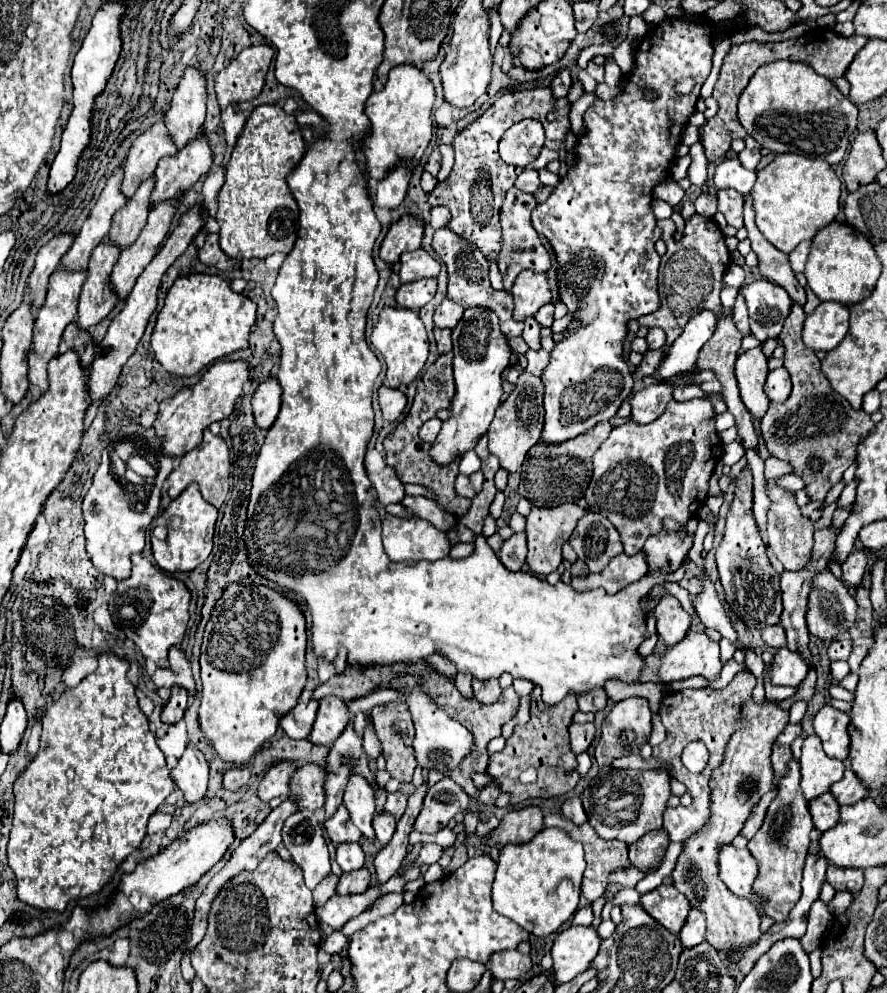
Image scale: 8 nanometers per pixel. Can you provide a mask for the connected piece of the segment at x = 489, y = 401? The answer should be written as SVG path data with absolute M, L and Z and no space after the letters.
M468 308L464 310L462 320L452 330L454 342L454 384L456 394L450 404L450 418L442 422L440 434L432 442L430 458L438 466L452 464L456 458L462 458L468 450L474 450L480 436L488 432L488 426L494 418L496 408L500 406L502 384L500 374L510 364L510 346L508 338L500 332L498 316L486 308Z

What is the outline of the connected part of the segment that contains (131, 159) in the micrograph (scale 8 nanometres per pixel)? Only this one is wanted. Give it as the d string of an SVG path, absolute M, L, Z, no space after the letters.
M162 120L156 122L152 128L148 128L144 134L140 134L134 140L124 160L124 180L120 190L126 196L126 200L134 196L142 180L148 180L154 176L158 162L164 156L172 156L174 152L176 152L176 146L174 142L170 142L170 136Z

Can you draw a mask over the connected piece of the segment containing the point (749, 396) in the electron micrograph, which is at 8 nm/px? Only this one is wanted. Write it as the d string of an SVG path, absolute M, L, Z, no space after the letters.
M762 346L746 350L736 360L736 380L744 406L754 418L762 418L770 404L764 392L764 380L768 376L768 360L762 354Z

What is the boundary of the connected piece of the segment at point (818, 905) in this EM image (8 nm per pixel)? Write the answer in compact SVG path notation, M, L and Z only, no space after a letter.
M816 900L810 908L810 914L808 914L808 930L806 934L800 938L804 950L810 954L812 950L816 950L820 944L822 944L822 938L826 934L826 928L828 928L828 922L832 920L834 916L830 914L830 910L826 908L826 904L822 900Z

